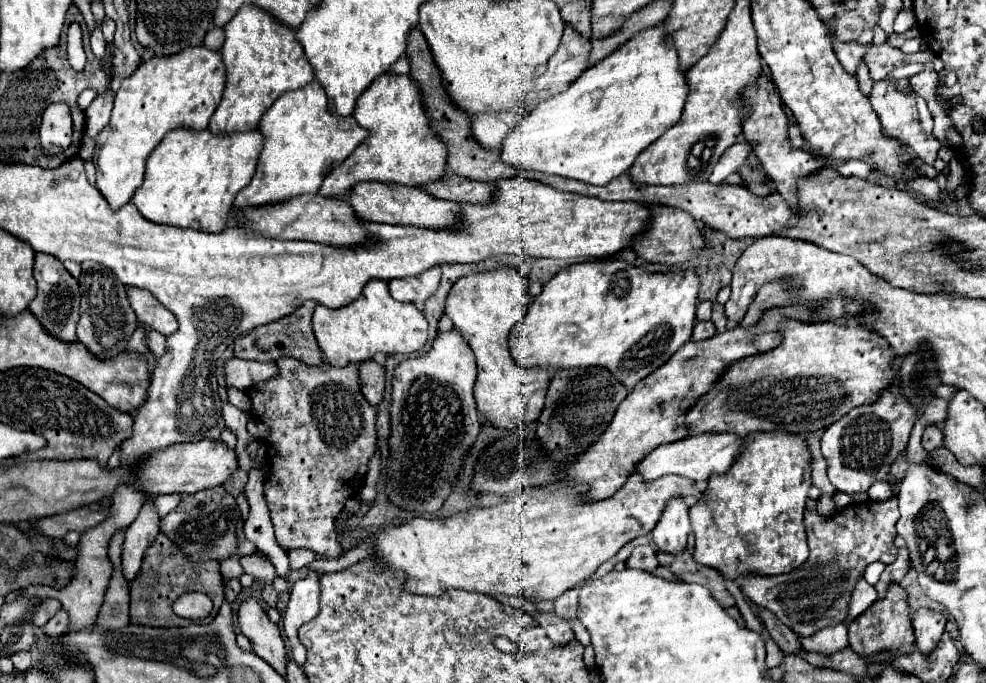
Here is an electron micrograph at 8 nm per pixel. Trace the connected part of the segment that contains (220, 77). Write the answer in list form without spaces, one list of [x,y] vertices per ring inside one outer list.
[[[186,48],[176,56],[150,58],[138,70],[122,80],[116,92],[110,124],[96,136],[96,188],[108,200],[112,210],[130,202],[136,186],[142,184],[148,154],[174,128],[204,130],[218,108],[224,90],[224,62],[220,52]]]

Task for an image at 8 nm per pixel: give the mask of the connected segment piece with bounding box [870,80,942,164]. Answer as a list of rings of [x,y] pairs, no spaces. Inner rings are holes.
[[[880,80],[874,82],[872,88],[872,96],[870,96],[870,104],[876,110],[880,122],[882,122],[882,130],[888,134],[888,138],[896,138],[898,142],[902,142],[904,146],[912,148],[912,152],[924,160],[926,164],[932,164],[938,156],[938,150],[942,148],[942,144],[938,142],[938,138],[934,134],[926,134],[920,128],[920,118],[918,118],[918,110],[916,110],[916,98],[902,94],[896,90],[892,80]]]

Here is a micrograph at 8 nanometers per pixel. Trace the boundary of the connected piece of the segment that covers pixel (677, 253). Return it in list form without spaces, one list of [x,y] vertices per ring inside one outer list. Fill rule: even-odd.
[[[652,206],[650,210],[652,210],[652,226],[644,234],[640,234],[636,242],[632,242],[632,248],[640,258],[654,264],[682,266],[686,260],[694,258],[702,250],[704,246],[702,234],[698,230],[696,220],[688,212],[668,206]]]

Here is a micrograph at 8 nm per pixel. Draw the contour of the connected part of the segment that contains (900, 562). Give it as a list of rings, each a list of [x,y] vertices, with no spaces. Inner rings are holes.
[[[900,548],[900,554],[898,554],[896,562],[892,562],[892,564],[886,566],[884,574],[880,576],[880,582],[876,584],[876,592],[878,592],[878,596],[884,598],[888,586],[894,584],[894,582],[900,582],[900,580],[906,576],[906,572],[908,572],[908,552],[906,552],[904,548]]]

